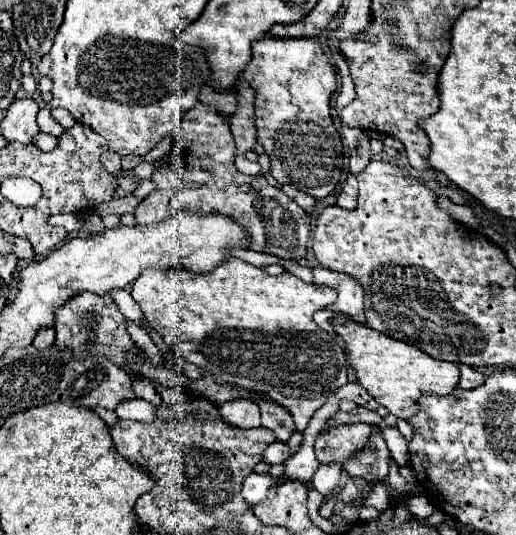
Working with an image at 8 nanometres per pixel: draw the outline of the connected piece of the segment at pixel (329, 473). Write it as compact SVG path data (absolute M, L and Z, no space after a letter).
M336 463L320 465L312 477L312 487L322 495L330 495L340 487L340 473L342 473L342 467Z

